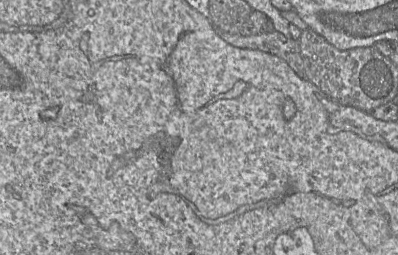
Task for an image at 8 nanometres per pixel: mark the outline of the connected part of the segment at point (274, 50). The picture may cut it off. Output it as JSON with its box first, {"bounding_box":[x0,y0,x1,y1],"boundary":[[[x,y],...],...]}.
{"bounding_box":[215,28,307,79],"boundary":[[[215,28],[215,31],[235,47],[261,50],[282,58],[300,78],[307,79],[298,40],[287,38],[276,30],[250,36],[232,34],[220,28]]]}

